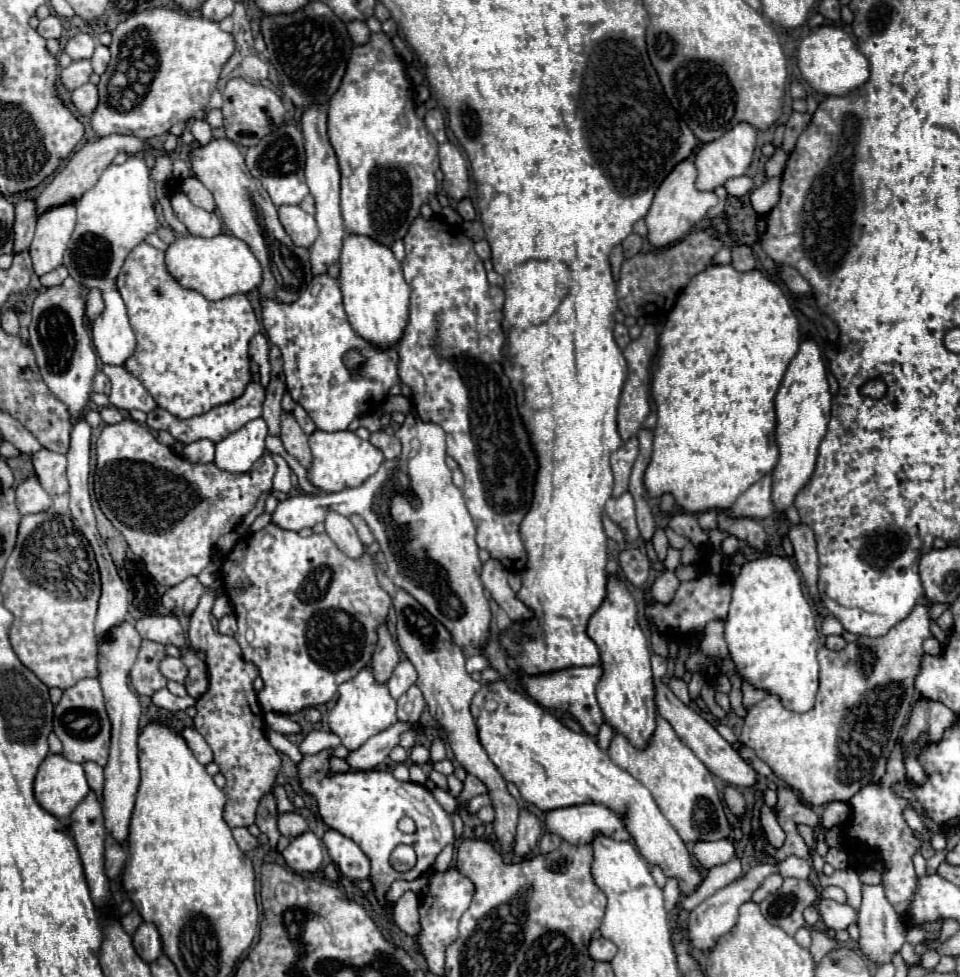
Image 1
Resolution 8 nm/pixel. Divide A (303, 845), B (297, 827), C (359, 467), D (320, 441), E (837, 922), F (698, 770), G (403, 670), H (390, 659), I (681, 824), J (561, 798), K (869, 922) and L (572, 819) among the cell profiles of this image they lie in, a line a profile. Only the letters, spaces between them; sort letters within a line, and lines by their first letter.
A
B
C D
E
F I
G
H
J
K
L

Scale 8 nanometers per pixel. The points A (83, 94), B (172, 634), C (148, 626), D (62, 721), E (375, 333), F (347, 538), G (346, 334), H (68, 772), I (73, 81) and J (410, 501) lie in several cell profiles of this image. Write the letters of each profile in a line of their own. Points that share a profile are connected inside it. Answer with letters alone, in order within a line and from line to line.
A
B C
D
E
F
G
H
I
J

